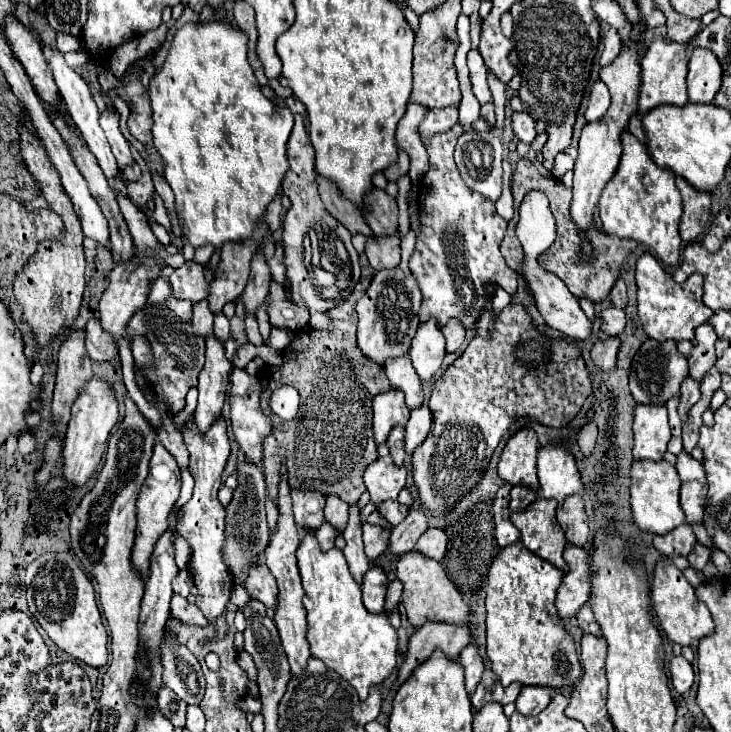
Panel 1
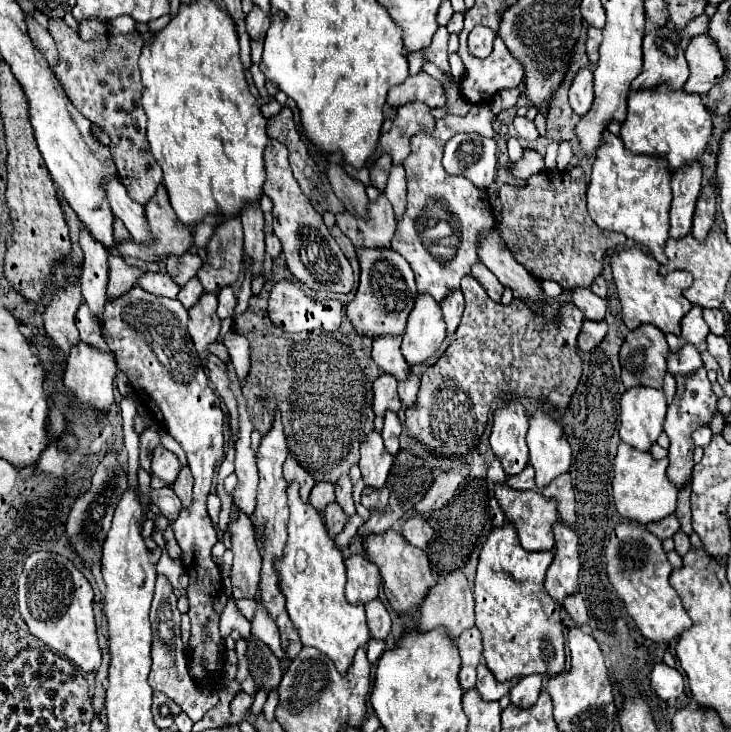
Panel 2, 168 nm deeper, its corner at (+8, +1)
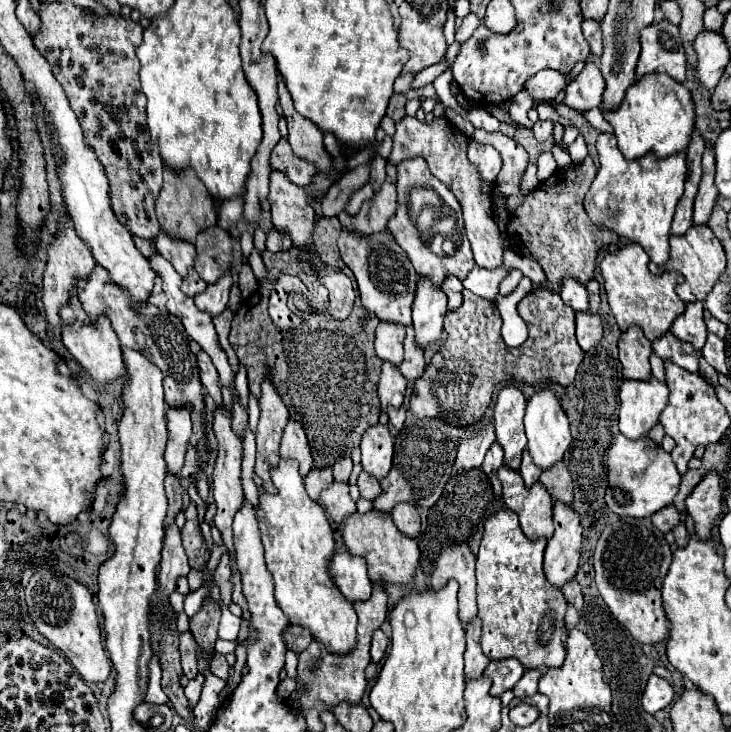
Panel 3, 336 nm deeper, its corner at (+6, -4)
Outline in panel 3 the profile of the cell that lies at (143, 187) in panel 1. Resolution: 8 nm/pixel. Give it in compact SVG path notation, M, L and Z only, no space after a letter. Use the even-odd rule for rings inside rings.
M165 168L163 188L161 188L161 194L157 198L155 212L157 212L157 220L161 224L161 230L165 234L169 234L175 240L185 240L185 242L191 242L191 244L195 242L197 234L203 228L217 224L217 212L215 212L215 206L213 206L213 198L209 196L203 182L189 170L173 172L171 168Z

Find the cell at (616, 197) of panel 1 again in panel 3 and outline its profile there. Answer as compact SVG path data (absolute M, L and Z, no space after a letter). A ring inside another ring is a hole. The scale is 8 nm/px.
M599 134L597 152L599 170L585 196L589 218L597 226L605 226L607 230L643 246L651 262L663 266L669 260L669 226L685 184L685 152L669 158L657 158L649 152L637 160L625 160L617 148L615 134Z

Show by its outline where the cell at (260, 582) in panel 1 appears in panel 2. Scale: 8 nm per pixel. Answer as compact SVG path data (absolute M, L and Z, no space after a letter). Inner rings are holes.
M239 513L231 523L231 551L233 551L233 597L253 599L259 587L261 555L253 537L253 523L245 513Z

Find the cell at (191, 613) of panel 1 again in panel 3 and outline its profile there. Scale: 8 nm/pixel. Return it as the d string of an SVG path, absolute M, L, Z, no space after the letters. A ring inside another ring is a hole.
M181 632L179 636L179 652L181 652L181 668L183 674L191 680L197 676L197 642L191 632Z

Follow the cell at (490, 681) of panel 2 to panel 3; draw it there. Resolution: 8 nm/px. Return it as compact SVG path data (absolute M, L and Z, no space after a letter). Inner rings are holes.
M507 658L507 660L489 662L483 676L491 678L491 682L493 682L491 684L491 696L501 696L503 692L513 690L513 686L519 682L523 672L525 672L525 668L519 664L519 660Z

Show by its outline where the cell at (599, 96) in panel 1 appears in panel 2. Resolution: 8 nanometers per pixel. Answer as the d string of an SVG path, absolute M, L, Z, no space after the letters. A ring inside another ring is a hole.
M585 67L577 71L569 87L569 105L577 115L585 115L591 103L593 103L593 71Z

